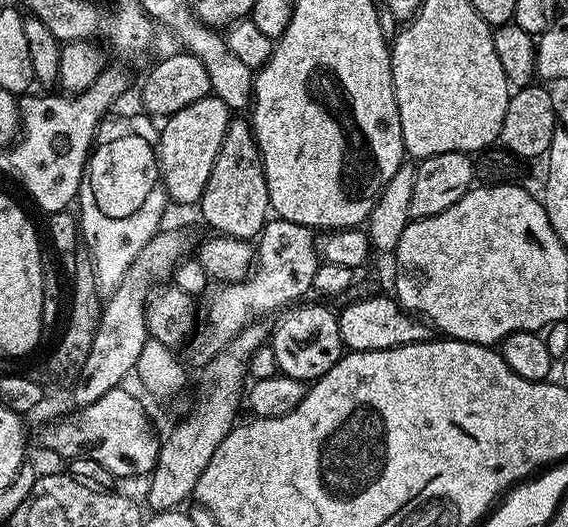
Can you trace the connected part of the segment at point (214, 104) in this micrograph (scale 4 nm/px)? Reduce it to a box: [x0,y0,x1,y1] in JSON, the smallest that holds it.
[156,95,231,205]

